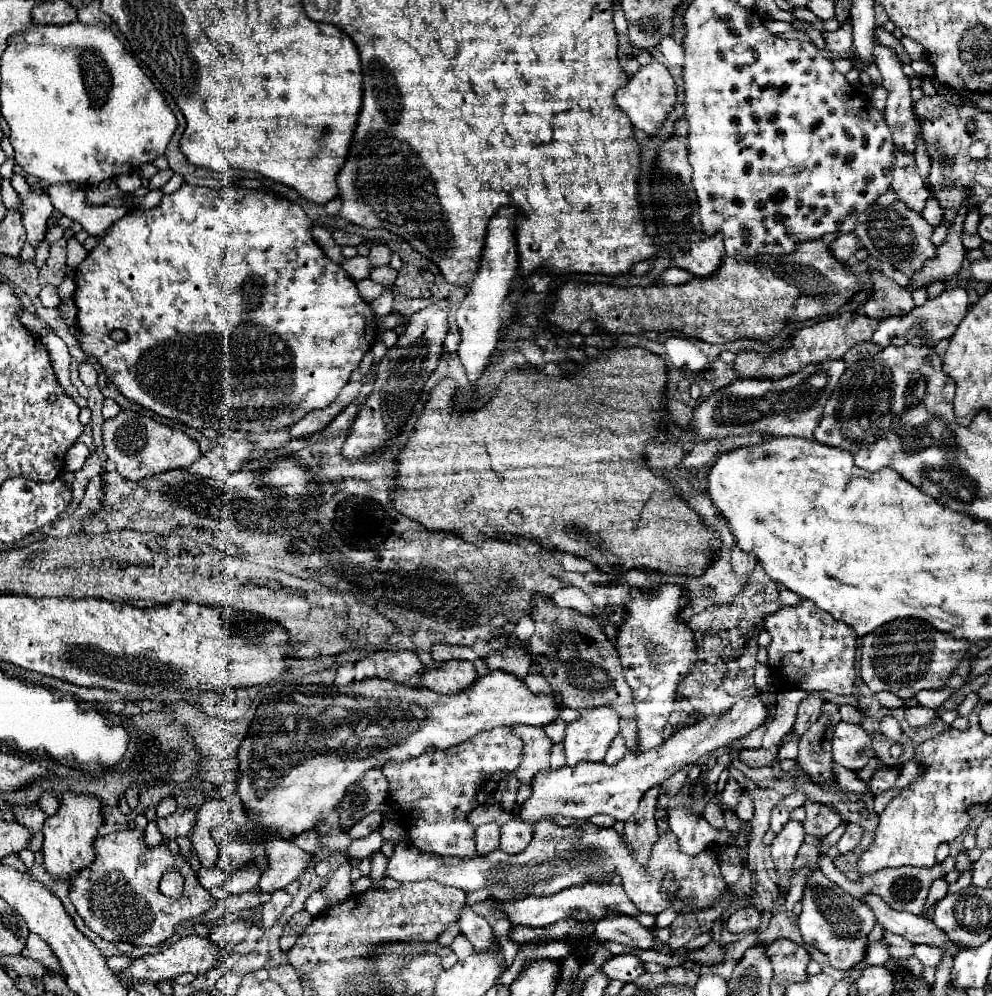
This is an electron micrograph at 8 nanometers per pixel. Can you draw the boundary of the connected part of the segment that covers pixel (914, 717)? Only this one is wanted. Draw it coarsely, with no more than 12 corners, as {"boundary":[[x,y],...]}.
{"boundary":[[906,708],[906,720],[916,728],[932,726],[936,710]]}

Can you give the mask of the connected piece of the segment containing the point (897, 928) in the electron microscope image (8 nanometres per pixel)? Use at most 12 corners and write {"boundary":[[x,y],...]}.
{"boundary":[[866,896],[876,920],[912,944],[956,956],[954,946],[928,918],[898,912],[878,896]]}

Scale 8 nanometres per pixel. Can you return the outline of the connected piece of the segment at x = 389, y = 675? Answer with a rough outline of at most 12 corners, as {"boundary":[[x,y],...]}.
{"boundary":[[372,652],[356,662],[356,682],[384,678],[422,684],[416,652]]}

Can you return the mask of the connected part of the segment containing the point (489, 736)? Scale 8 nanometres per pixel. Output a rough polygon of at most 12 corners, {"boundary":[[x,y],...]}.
{"boundary":[[496,728],[386,762],[388,796],[426,854],[474,858],[478,792],[522,764]]}

